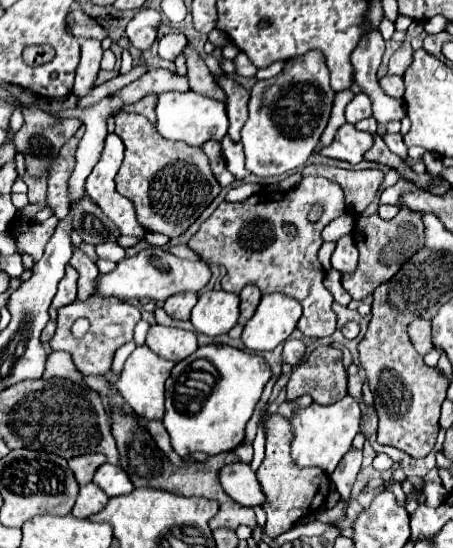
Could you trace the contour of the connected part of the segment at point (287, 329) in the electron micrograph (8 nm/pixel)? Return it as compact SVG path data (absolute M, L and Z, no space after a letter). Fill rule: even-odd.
M284 293L264 295L256 313L244 325L242 343L250 351L272 351L288 339L300 315L302 307L296 299Z

